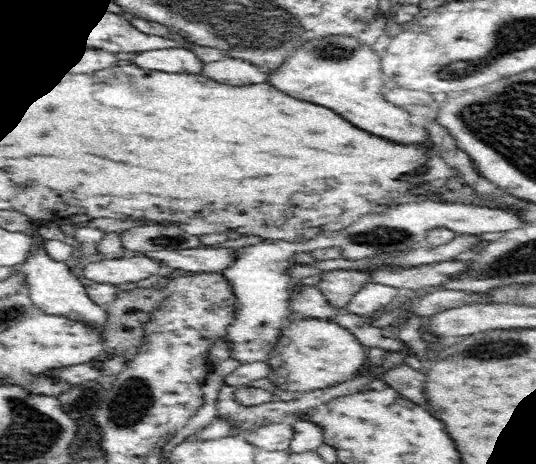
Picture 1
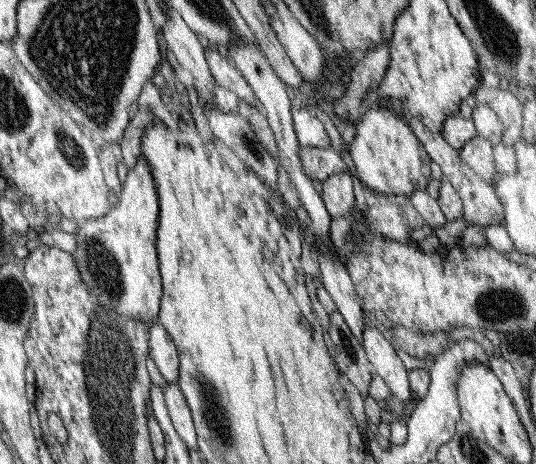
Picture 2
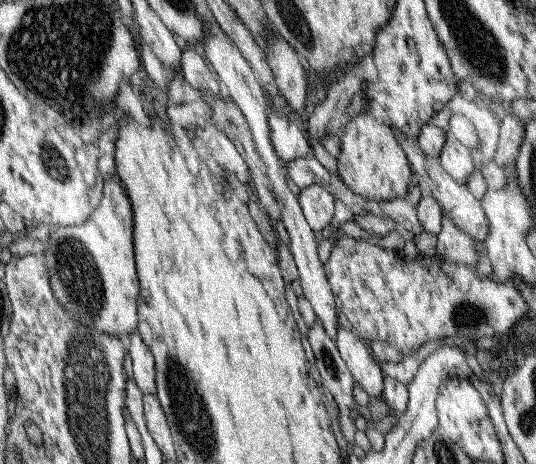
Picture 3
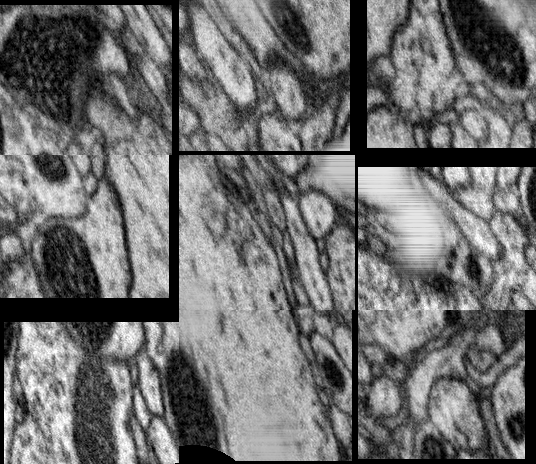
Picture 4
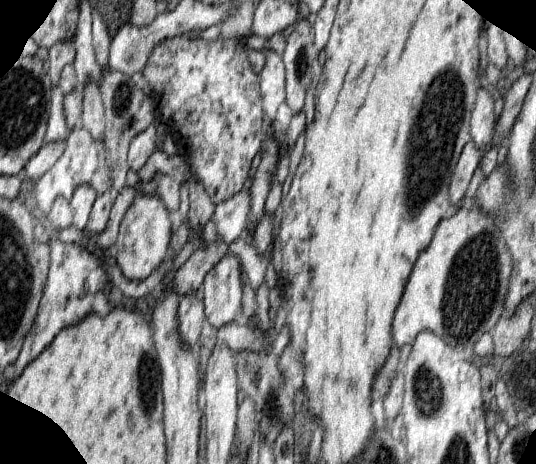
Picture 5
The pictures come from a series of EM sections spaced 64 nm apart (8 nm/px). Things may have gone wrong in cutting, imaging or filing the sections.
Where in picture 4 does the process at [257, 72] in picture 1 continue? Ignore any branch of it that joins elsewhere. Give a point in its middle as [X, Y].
[149, 384]

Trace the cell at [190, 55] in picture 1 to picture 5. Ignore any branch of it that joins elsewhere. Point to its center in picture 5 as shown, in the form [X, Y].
[481, 126]

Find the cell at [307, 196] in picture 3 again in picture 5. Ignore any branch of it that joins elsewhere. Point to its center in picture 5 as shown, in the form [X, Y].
[230, 217]

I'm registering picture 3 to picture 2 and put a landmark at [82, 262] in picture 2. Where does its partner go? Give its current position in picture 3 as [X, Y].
[57, 263]

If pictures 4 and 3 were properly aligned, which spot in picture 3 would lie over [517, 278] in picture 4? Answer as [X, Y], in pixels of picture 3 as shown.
[518, 266]

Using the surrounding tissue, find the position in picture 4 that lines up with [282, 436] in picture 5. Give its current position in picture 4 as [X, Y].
[152, 70]

